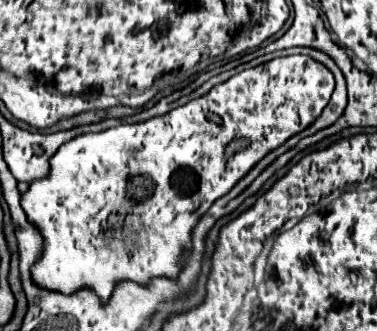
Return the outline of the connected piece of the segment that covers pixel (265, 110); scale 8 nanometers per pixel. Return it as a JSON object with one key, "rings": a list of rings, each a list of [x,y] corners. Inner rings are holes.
{"rings":[[[308,55],[278,57],[230,77],[228,81],[212,87],[206,95],[170,111],[168,115],[70,139],[50,157],[48,175],[30,181],[28,191],[22,193],[20,199],[28,221],[44,239],[42,255],[32,265],[32,283],[38,289],[68,295],[80,289],[90,289],[96,293],[100,303],[108,303],[118,281],[148,285],[152,277],[160,275],[176,279],[182,265],[180,255],[190,249],[192,229],[210,205],[226,195],[264,155],[312,125],[328,105],[332,91],[334,75],[322,63]],[[210,115],[220,117],[220,123],[214,123]],[[170,129],[188,131],[174,133]],[[132,173],[150,177],[154,181],[154,193],[148,201],[128,207],[128,177]]]}

